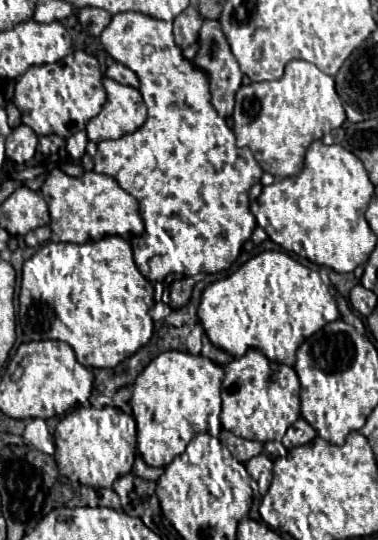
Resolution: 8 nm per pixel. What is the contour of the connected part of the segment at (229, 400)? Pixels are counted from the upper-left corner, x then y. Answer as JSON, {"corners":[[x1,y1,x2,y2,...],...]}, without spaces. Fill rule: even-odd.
{"corners":[[248,350,248,352,244,354,244,356,240,356,240,358,234,358,234,360,232,360,232,362,230,362,230,364,226,366,226,376,224,376,224,382,220,384,220,400,221,400,221,388,222,388,222,402,218,402,218,410,212,410,212,414,208,414,208,412,194,412,194,428,198,430,196,434,207,433,213,437,218,437,222,428,224,428,224,430,228,430,228,432,232,432,232,434,236,434,236,436,240,436,240,438,246,438,246,440,256,440,256,442,262,442,262,444,264,444,264,442,270,442,270,440,282,440,282,436,284,436,284,432,288,430,288,426,292,426,292,422,296,422,296,420,300,418,300,382,298,382,298,376,296,376,296,372,294,372,294,368,290,368,290,366,284,366,284,364,272,364,272,362,270,362,268,358,264,358,264,354,260,354,258,350]]}

